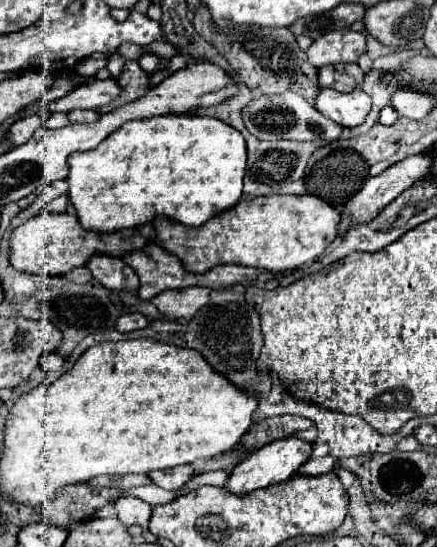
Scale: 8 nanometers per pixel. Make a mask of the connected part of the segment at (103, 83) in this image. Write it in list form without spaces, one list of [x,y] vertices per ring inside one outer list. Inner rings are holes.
[[[107,78],[107,80],[95,80],[93,84],[83,84],[63,96],[61,100],[55,100],[47,104],[51,112],[69,112],[75,108],[103,108],[111,100],[121,96],[119,80]]]

